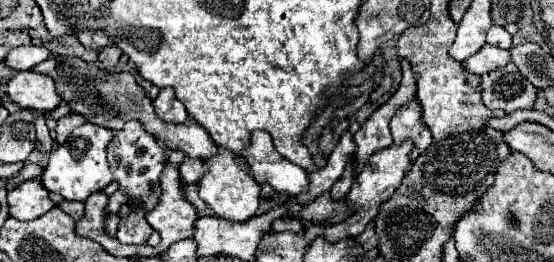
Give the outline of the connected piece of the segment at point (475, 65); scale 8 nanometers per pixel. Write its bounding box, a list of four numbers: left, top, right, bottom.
[464,44,510,74]

